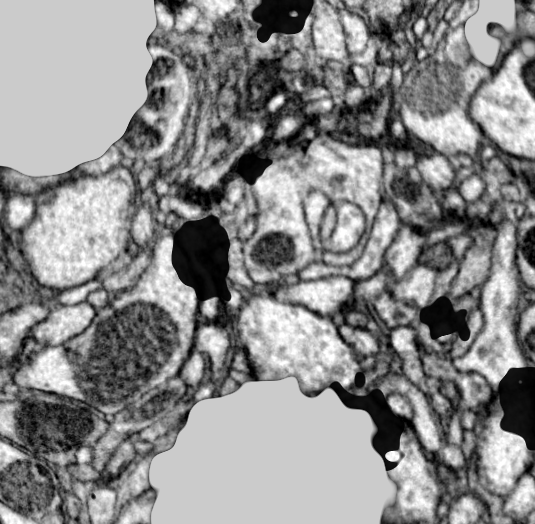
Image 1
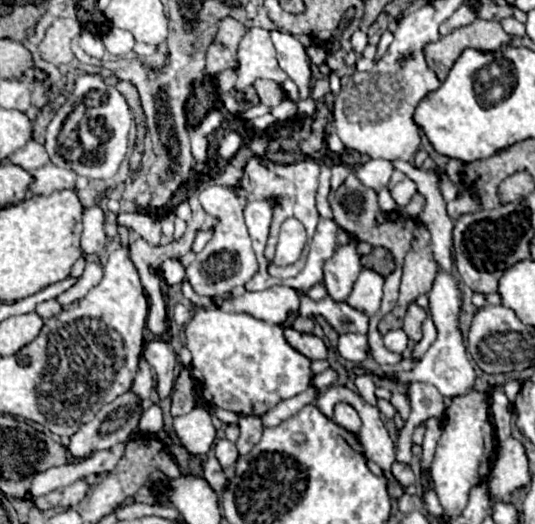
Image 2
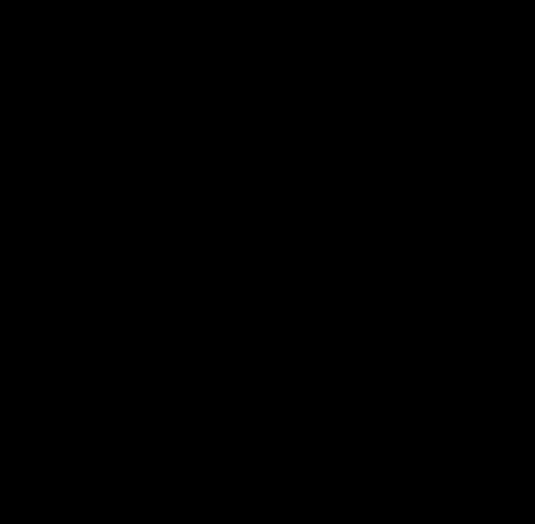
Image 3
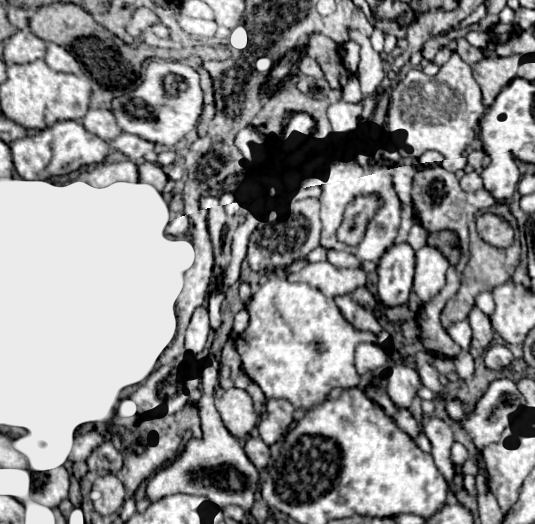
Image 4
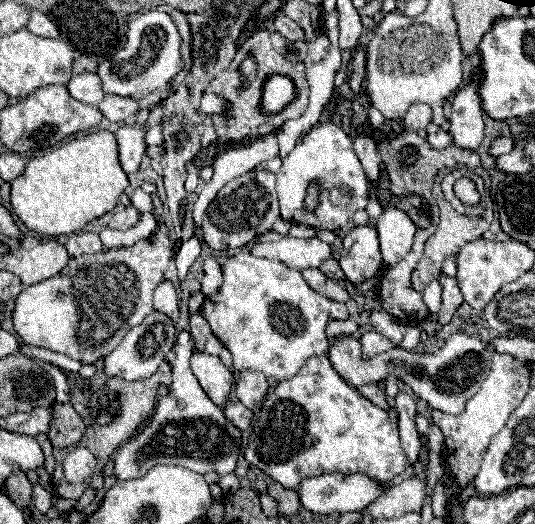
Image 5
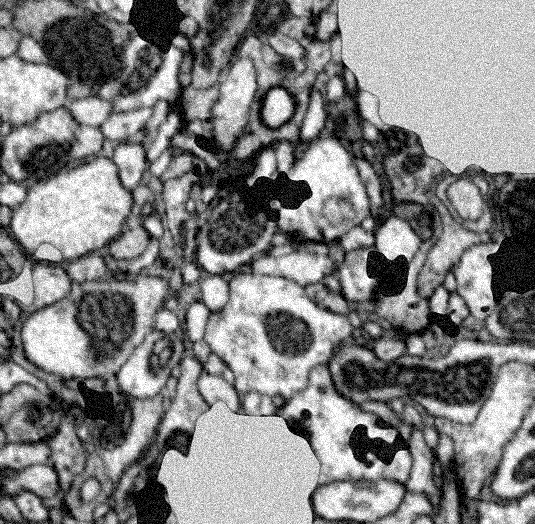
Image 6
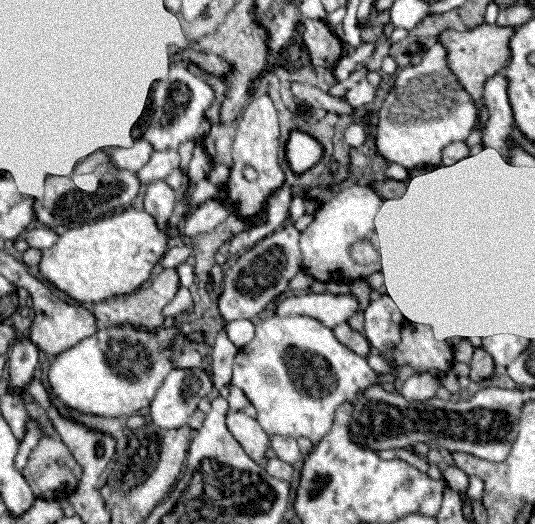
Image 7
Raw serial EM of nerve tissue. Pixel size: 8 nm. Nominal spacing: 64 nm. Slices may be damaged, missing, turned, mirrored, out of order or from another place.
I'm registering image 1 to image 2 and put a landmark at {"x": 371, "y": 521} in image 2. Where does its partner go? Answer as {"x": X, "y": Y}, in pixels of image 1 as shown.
{"x": 423, "y": 506}

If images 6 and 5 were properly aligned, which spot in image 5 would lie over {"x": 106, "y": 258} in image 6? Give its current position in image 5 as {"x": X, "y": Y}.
{"x": 107, "y": 235}

